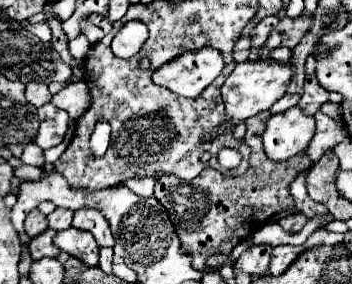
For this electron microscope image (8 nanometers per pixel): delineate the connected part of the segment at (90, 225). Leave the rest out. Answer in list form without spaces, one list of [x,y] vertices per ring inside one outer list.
[[[91,208],[77,210],[75,218],[73,218],[73,228],[91,232],[99,246],[113,246],[113,242],[115,242],[111,236],[111,228],[99,210],[91,210]]]

